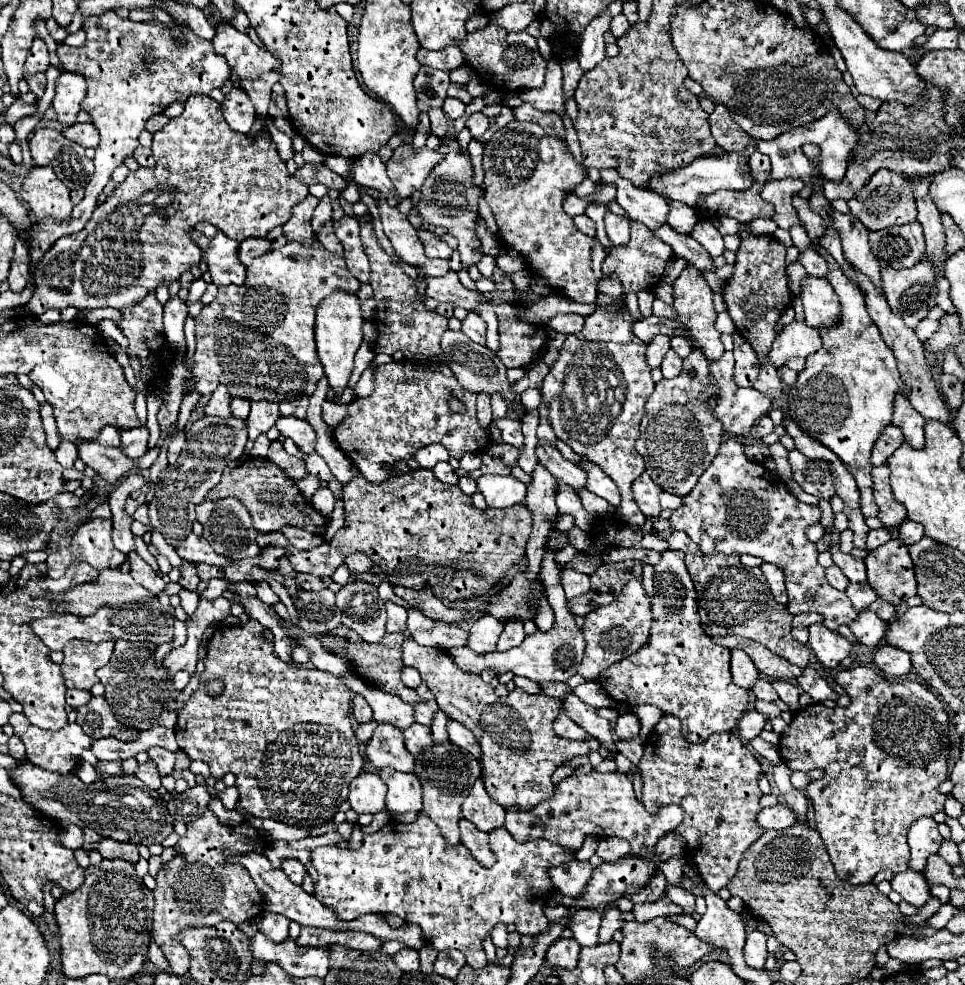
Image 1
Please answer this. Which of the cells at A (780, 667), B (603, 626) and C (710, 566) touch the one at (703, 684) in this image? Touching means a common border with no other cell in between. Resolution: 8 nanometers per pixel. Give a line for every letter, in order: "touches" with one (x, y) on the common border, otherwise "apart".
A: touches (720, 643)
B: touches (637, 649)
C: touches (694, 589)

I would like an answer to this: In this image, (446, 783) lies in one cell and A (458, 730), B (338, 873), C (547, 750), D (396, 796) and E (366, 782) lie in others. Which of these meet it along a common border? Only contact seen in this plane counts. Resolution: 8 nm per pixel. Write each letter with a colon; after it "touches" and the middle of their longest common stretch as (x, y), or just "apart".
A: touches (464, 749)
B: touches (439, 829)
C: touches (480, 767)
D: touches (421, 788)
E: apart

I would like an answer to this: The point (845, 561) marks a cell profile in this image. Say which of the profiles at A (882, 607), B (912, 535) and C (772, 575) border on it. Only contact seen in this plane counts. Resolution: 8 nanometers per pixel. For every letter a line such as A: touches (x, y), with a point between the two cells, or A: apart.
A: apart
B: apart
C: apart

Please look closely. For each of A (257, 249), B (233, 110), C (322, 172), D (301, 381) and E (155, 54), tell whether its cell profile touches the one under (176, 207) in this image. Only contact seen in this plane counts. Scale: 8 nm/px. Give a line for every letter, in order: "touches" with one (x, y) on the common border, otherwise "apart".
A: touches (252, 236)
B: touches (227, 122)
C: touches (301, 180)
D: touches (292, 209)
E: touches (68, 234)

